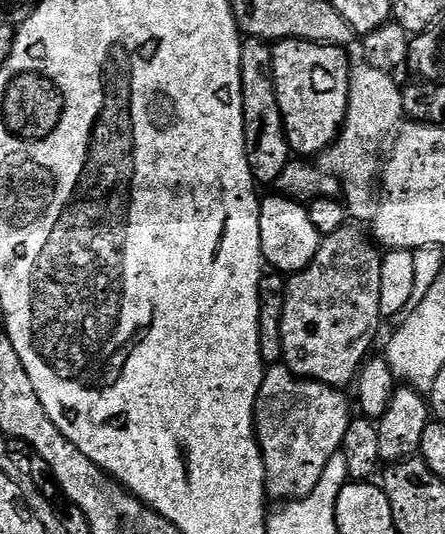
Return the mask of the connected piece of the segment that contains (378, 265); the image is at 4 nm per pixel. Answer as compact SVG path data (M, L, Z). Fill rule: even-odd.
M349 225L338 229L338 233L323 236L320 240L318 253L314 255L314 261L310 261L310 265L306 265L306 269L302 269L287 280L286 309L282 309L282 349L284 350L282 363L283 366L292 370L297 379L313 379L315 383L324 383L327 387L344 389L347 388L347 383L349 386L355 380L360 368L369 358L370 352L368 350L371 349L372 342L375 341L376 334L380 331L380 323L382 324L380 302L382 301L382 261L384 255L381 248L367 234L364 236L359 230L363 231L359 226Z

